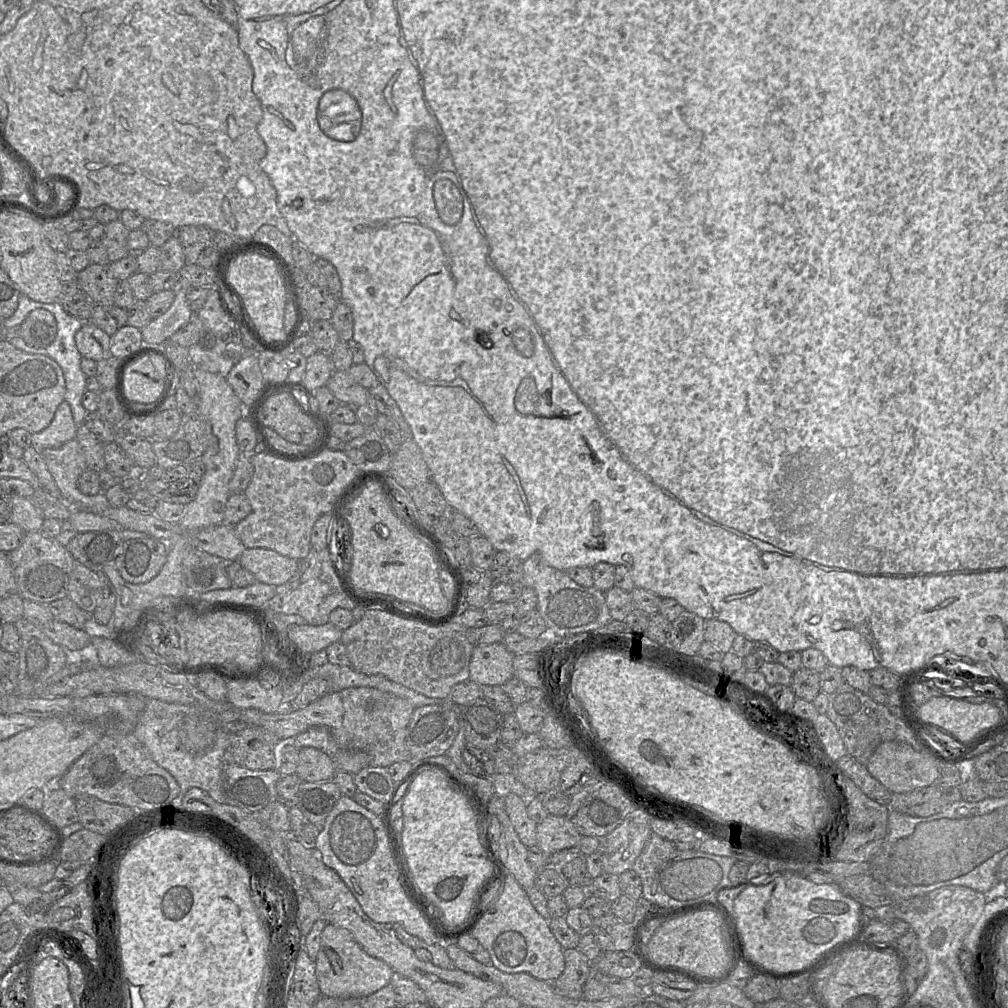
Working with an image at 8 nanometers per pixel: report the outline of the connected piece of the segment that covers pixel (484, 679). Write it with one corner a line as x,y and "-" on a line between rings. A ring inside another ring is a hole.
503,643
477,645
470,660
469,679
480,686
503,686
514,677
513,659

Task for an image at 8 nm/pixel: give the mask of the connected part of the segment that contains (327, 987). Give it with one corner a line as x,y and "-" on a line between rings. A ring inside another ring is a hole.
326,924
322,932
315,963
321,995
333,998
369,996
388,985
394,973
387,963
368,955
348,930
333,924

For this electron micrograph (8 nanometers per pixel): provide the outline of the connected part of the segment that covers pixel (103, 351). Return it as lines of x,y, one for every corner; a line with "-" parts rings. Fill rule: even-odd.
83,322
75,334
76,347
82,358
95,361
111,358
110,340
111,336
90,322

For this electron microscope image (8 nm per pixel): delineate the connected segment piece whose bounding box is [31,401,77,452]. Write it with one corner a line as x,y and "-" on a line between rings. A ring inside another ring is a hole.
63,401
56,409
51,423
42,431
33,433
31,446
42,452
48,448
58,448
76,437
77,425
74,423
69,404

